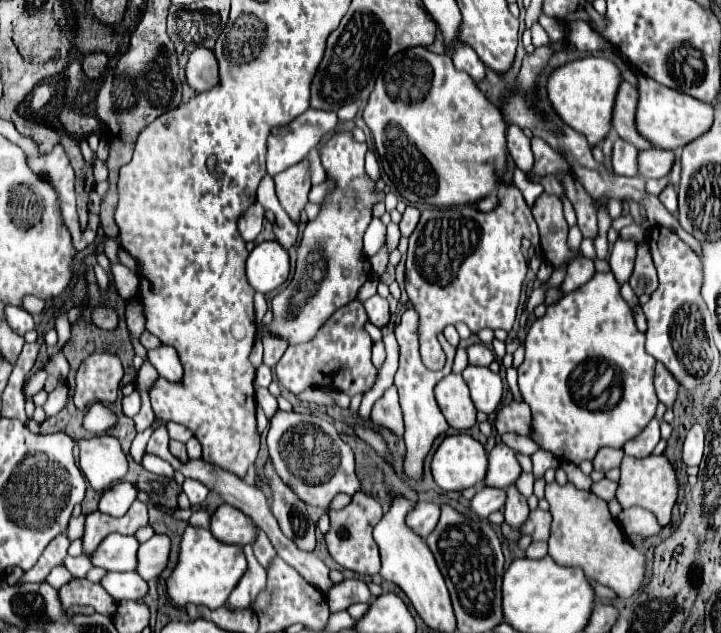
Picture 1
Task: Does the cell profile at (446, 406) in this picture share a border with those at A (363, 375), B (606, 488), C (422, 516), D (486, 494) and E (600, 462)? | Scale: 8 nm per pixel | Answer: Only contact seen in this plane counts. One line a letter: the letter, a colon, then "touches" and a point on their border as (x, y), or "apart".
A: apart
B: apart
C: apart
D: apart
E: apart

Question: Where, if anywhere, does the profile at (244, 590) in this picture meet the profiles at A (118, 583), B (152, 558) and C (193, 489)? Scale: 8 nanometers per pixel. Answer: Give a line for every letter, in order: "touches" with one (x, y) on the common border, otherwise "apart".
A: apart
B: apart
C: apart

